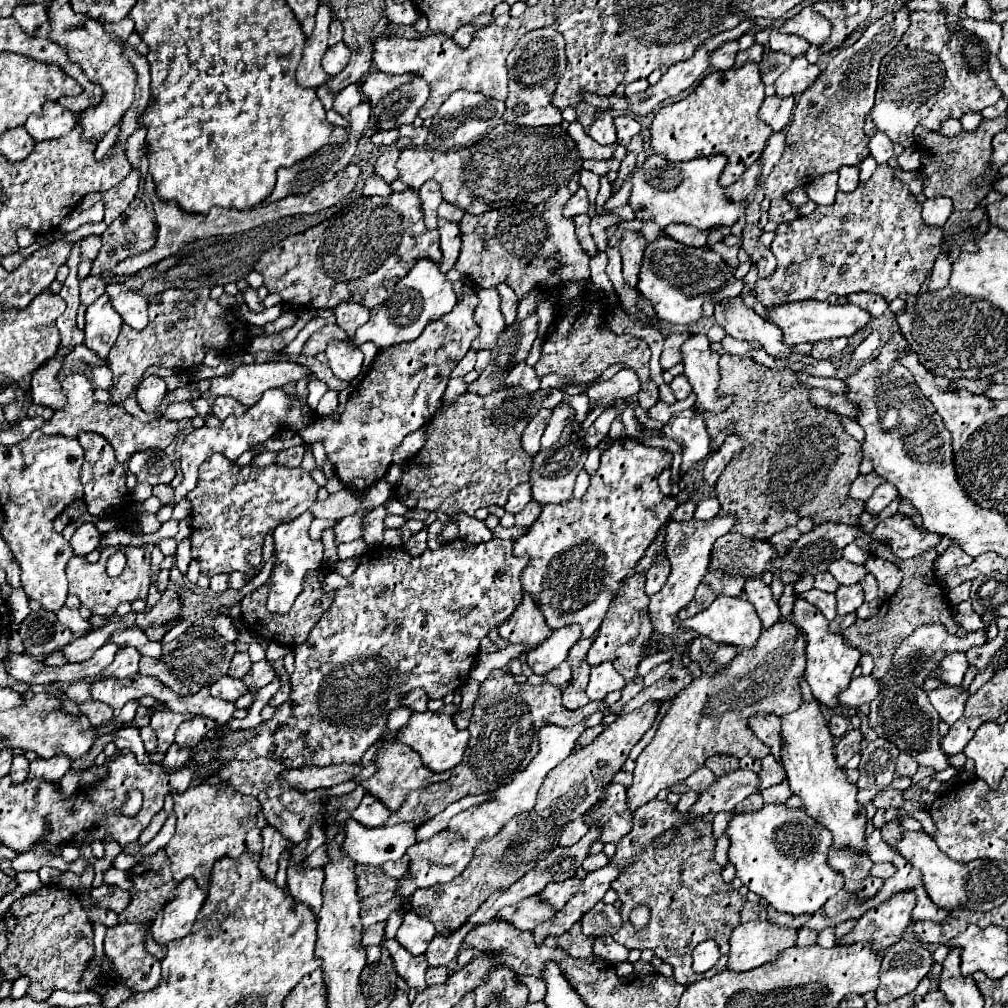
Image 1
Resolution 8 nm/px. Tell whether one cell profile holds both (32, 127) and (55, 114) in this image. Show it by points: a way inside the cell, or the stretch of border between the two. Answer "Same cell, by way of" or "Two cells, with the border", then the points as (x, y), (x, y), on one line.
Same cell, by way of (44, 120)

